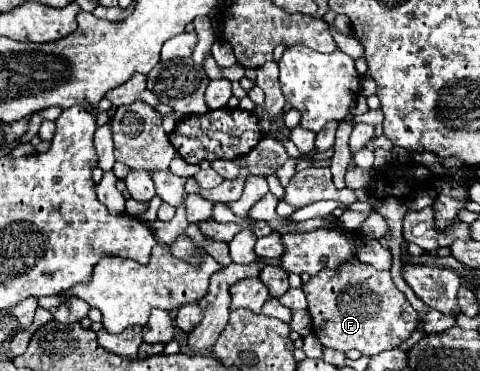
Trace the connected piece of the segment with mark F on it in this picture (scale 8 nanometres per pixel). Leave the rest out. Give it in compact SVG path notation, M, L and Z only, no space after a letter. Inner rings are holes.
M352 260L338 270L320 270L302 286L308 298L308 312L312 316L312 332L320 338L324 348L348 352L352 348L362 354L380 354L396 348L418 326L418 314L406 296L394 286L388 270L376 270L370 264Z

